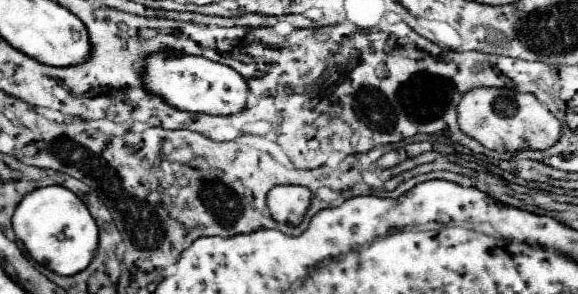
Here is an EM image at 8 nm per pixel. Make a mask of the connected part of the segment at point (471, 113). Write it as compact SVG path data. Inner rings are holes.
M478 87L465 93L457 106L460 129L472 139L480 141L488 149L496 151L520 151L520 149L546 149L560 139L560 121L548 111L544 103L532 93L518 93L508 87Z

